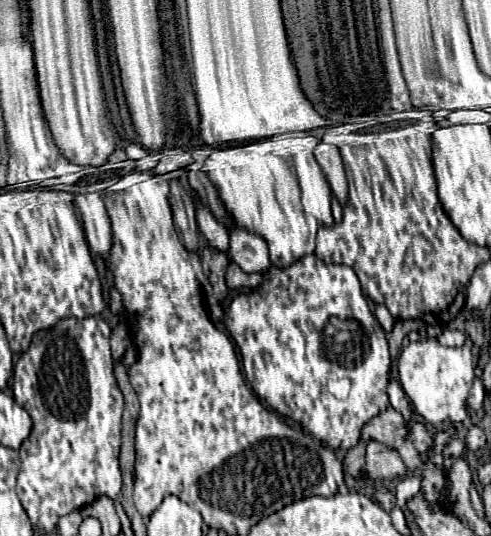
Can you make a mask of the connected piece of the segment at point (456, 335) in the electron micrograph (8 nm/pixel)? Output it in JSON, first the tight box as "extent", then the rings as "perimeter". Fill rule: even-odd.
{"extent":[439,330,465,346],"perimeter":[[[445,330],[439,336],[439,342],[445,346],[463,346],[465,344],[465,332],[461,330]]]}

